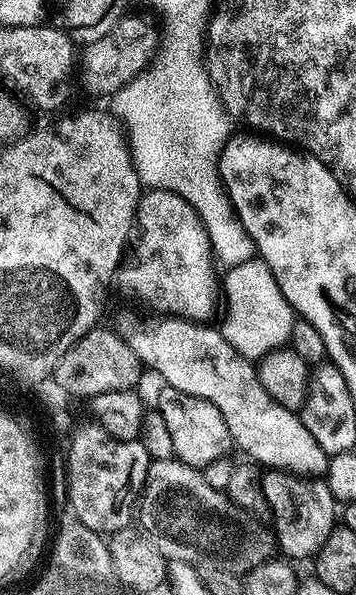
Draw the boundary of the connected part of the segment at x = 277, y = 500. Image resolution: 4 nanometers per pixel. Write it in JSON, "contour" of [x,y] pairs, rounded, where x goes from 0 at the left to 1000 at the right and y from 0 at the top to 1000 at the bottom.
{"contour":[[[753,788],[739,793],[730,822],[750,857],[764,857],[761,884],[784,931],[820,943],[874,941],[949,882],[949,847],[919,812],[899,802],[857,802],[823,797],[815,790]]]}

